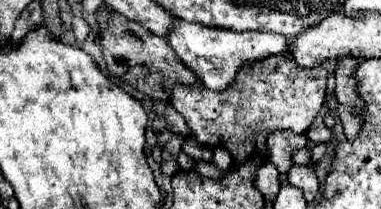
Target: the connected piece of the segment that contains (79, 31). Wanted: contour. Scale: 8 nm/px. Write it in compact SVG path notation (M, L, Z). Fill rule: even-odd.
M74 18L72 22L72 32L74 32L74 38L76 38L76 44L82 44L86 38L88 38L88 32L90 32L90 26L84 18Z

